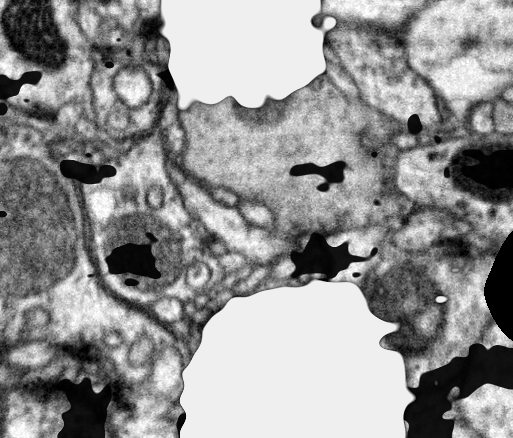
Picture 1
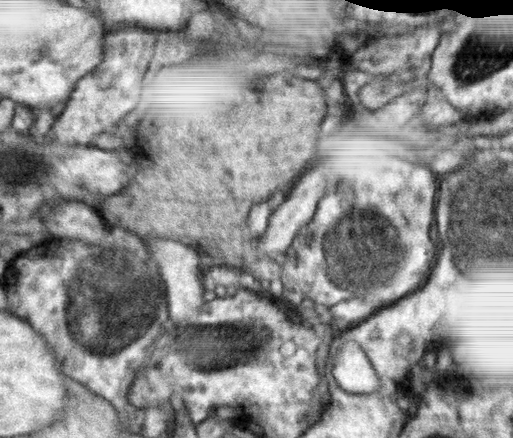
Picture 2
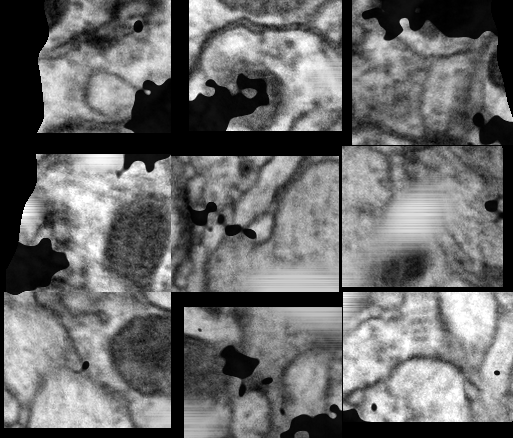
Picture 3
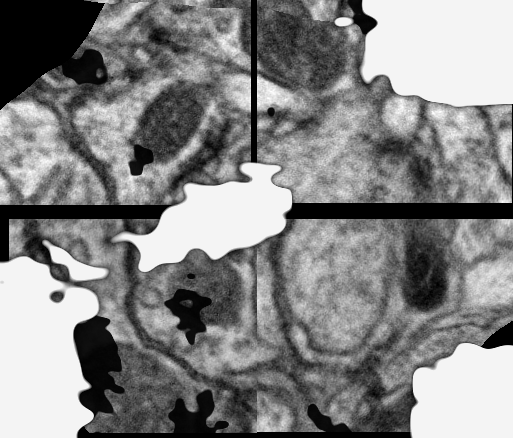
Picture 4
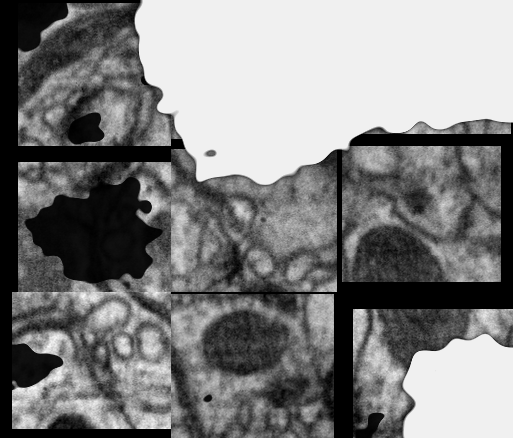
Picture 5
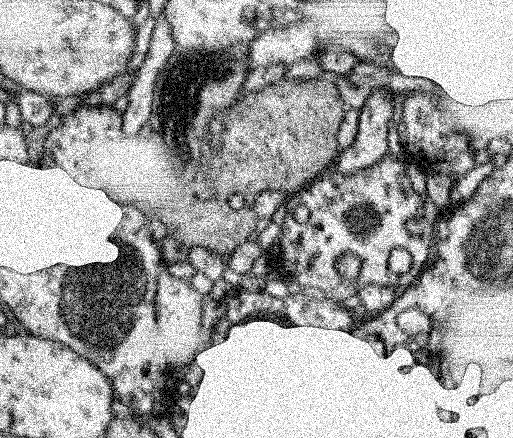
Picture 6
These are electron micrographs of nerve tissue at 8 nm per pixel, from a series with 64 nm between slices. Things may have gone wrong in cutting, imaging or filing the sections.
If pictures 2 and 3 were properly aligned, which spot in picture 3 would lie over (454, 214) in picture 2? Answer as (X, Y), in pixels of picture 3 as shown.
(273, 9)

